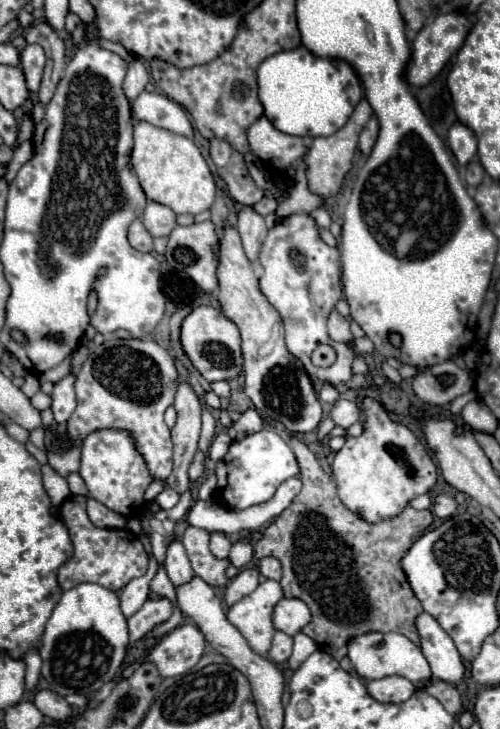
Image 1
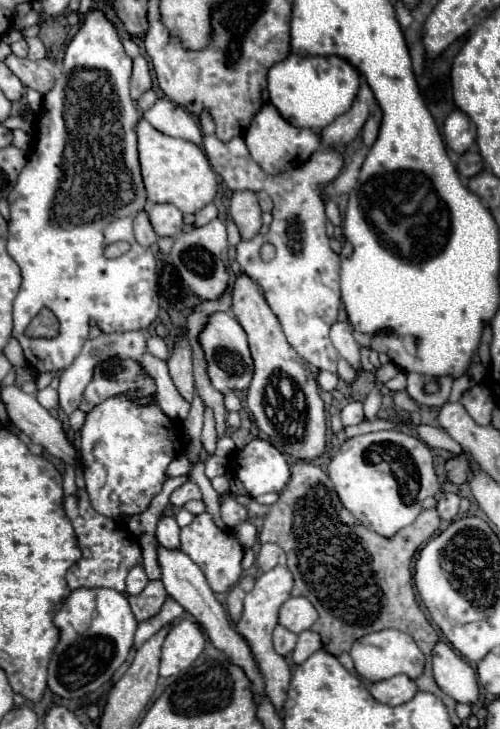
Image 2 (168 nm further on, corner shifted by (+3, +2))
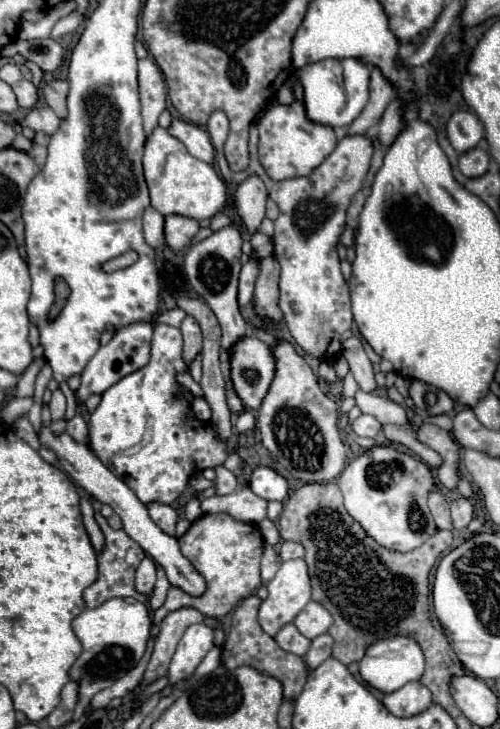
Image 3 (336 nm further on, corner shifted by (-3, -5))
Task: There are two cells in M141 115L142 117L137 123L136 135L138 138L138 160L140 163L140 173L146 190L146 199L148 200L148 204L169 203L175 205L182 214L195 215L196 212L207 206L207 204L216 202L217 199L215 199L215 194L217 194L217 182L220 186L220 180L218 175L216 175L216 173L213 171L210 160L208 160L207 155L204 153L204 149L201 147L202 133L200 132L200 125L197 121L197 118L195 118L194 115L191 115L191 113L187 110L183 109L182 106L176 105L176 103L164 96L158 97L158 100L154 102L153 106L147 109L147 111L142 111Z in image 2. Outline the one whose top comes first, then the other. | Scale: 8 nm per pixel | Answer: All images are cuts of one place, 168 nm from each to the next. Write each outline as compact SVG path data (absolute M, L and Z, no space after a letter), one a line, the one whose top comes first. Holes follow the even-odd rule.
M158 97L151 108L141 112L153 128L174 138L183 138L202 145L202 133L197 118L166 97Z
M145 118L137 123L136 135L138 138L138 160L140 163L140 173L146 190L146 199L148 204L169 203L177 207L182 214L196 214L201 208L209 203L216 202L217 182L220 186L218 175L213 171L210 160L204 153L204 149L198 144L193 144L183 138L174 138L159 132L153 128Z

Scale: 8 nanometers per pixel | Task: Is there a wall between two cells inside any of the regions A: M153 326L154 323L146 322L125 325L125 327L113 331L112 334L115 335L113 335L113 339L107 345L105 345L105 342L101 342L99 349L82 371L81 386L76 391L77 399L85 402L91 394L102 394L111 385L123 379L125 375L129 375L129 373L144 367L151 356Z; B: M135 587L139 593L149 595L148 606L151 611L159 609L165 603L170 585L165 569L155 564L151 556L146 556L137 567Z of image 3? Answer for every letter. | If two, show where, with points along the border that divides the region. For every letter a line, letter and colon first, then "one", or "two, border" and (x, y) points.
A: one
B: two, border (156, 564), (155, 582), (149, 594)

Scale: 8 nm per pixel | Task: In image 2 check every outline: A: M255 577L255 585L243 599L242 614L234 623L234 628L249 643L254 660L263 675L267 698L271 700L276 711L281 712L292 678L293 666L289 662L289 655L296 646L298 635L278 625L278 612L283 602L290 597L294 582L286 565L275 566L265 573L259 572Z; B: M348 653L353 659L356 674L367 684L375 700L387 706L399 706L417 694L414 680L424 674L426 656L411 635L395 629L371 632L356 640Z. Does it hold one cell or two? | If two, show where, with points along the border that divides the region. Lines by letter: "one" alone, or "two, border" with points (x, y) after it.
A: two, border (278, 625), (272, 631), (272, 646), (277, 653), (288, 658)
B: two, border (413, 681), (406, 674), (398, 674), (367, 684)

